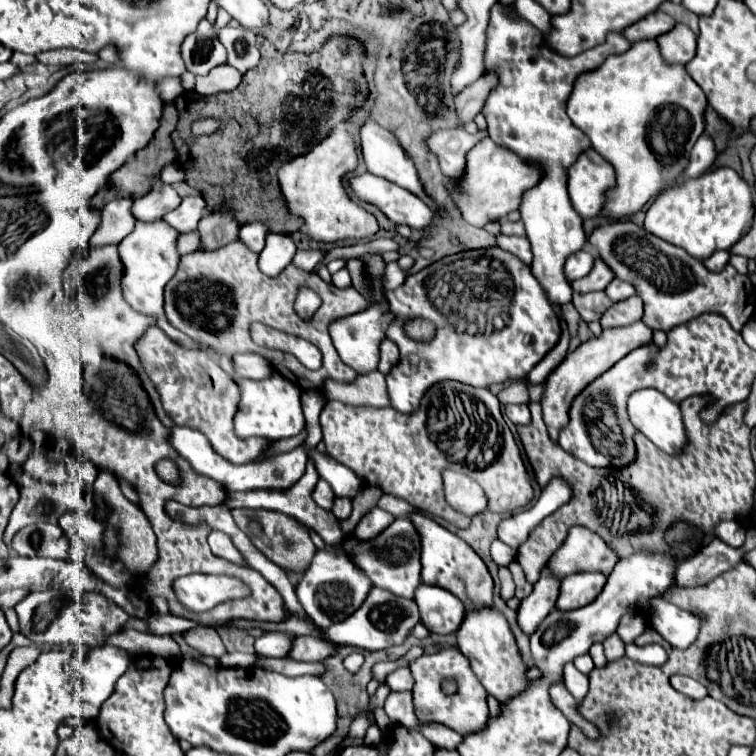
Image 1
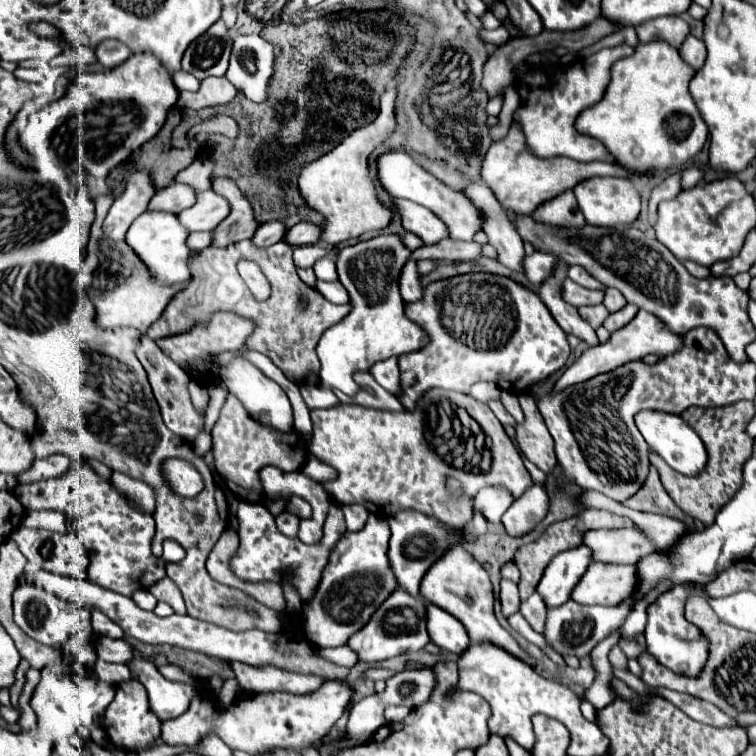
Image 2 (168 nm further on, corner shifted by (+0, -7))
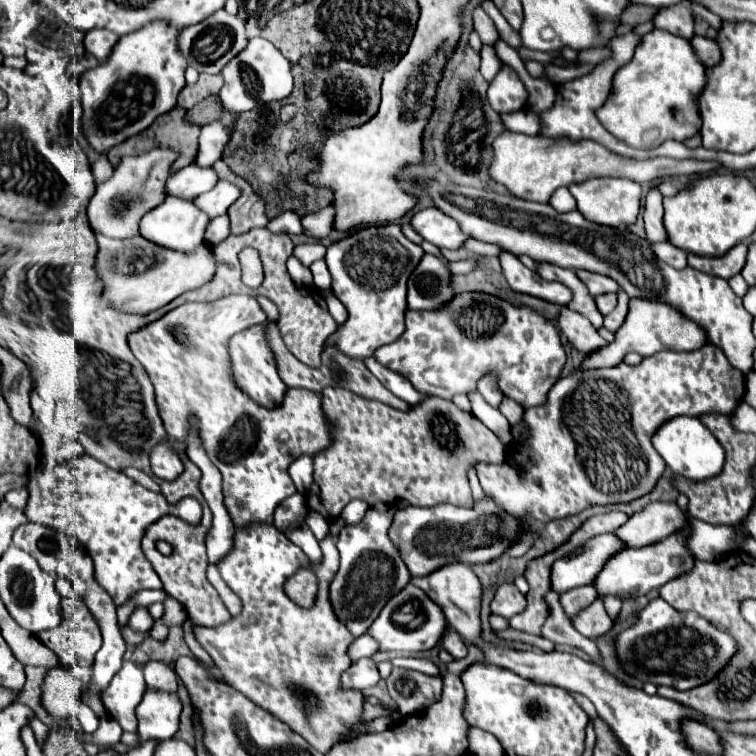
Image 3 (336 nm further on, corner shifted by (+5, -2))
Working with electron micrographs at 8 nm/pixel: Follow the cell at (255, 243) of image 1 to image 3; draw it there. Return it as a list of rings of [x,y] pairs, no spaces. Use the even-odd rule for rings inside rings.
[[[285,211],[277,219],[271,219],[267,229],[271,233],[287,233],[287,235],[297,233],[299,235],[301,233],[301,223],[299,223],[299,217],[293,211]]]

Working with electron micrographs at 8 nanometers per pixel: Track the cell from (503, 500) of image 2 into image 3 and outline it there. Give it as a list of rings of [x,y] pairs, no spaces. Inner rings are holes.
[[[705,343],[703,347],[695,349],[695,351],[687,351],[687,353],[673,353],[673,351],[661,351],[655,353],[651,357],[645,357],[639,365],[627,365],[627,363],[619,363],[615,367],[603,367],[603,369],[575,369],[569,377],[559,379],[547,395],[547,403],[545,405],[537,405],[537,407],[529,407],[525,411],[525,421],[529,423],[531,429],[531,439],[527,445],[521,443],[511,443],[509,453],[507,453],[507,461],[505,465],[479,465],[479,481],[483,491],[497,503],[497,507],[501,507],[503,511],[509,511],[509,515],[525,515],[529,513],[533,519],[547,523],[551,519],[563,519],[569,515],[577,515],[579,511],[583,511],[589,505],[607,505],[607,503],[627,503],[633,501],[645,493],[649,493],[653,489],[653,485],[657,483],[657,479],[661,477],[663,469],[665,469],[665,461],[661,459],[661,455],[657,455],[657,451],[653,449],[649,437],[653,435],[655,427],[659,427],[661,423],[665,423],[671,417],[677,415],[689,415],[689,417],[697,417],[701,413],[731,413],[743,399],[745,395],[745,373],[737,371],[735,367],[731,367],[731,363],[727,361],[725,353],[713,345],[713,343]]]

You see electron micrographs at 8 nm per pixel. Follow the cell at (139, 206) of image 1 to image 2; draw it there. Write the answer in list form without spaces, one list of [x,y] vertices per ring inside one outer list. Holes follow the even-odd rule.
[[[172,182],[170,186],[156,190],[154,198],[150,200],[150,208],[148,210],[162,210],[162,212],[182,212],[190,206],[194,206],[196,202],[196,192],[192,186],[188,184],[180,184],[180,182]]]

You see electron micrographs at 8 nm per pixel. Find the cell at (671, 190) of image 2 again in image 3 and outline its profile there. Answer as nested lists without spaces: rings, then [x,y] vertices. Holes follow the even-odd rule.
[[[653,187],[645,197],[645,231],[649,241],[667,241],[667,233],[663,227],[663,205],[661,205],[661,191]]]

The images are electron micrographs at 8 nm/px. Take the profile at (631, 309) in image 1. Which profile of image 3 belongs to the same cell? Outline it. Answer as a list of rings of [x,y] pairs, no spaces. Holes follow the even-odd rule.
[[[621,289],[621,291],[619,291],[619,303],[617,303],[617,307],[615,307],[609,315],[605,315],[605,323],[603,323],[603,327],[609,329],[611,333],[615,333],[615,331],[621,327],[621,323],[625,321],[627,305],[629,305],[629,297],[627,297],[625,291]]]

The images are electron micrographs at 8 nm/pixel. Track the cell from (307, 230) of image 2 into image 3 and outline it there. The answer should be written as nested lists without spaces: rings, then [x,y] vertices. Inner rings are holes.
[[[325,207],[313,215],[305,215],[301,217],[301,225],[303,225],[303,235],[313,237],[313,239],[321,239],[327,237],[333,231],[333,207]]]

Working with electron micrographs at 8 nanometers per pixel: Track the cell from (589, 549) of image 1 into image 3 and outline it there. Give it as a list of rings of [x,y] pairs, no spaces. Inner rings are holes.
[[[659,501],[633,513],[625,525],[613,531],[613,535],[625,547],[645,547],[649,543],[659,543],[681,527],[687,527],[687,515],[677,503]]]

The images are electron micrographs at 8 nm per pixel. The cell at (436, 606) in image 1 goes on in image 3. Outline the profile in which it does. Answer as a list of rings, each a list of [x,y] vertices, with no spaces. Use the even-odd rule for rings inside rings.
[[[445,627],[439,645],[441,645],[443,649],[447,649],[455,659],[461,659],[461,657],[467,655],[467,645],[463,643],[463,639],[461,639],[451,627]]]

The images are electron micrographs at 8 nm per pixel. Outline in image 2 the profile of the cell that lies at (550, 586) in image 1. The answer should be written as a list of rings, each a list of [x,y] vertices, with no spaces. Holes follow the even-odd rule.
[[[588,546],[566,550],[554,556],[546,568],[546,576],[542,576],[538,584],[538,592],[542,594],[548,608],[562,606],[566,600],[570,600],[574,586],[580,582],[590,564],[592,550]]]

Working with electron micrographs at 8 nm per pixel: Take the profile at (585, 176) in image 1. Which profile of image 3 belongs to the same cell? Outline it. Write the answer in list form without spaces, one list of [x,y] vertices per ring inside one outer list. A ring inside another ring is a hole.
[[[601,177],[601,179],[589,179],[583,183],[573,183],[569,187],[571,195],[577,201],[577,209],[585,219],[609,227],[619,225],[631,225],[635,223],[639,209],[641,209],[641,185],[629,179],[613,179],[613,177]]]

